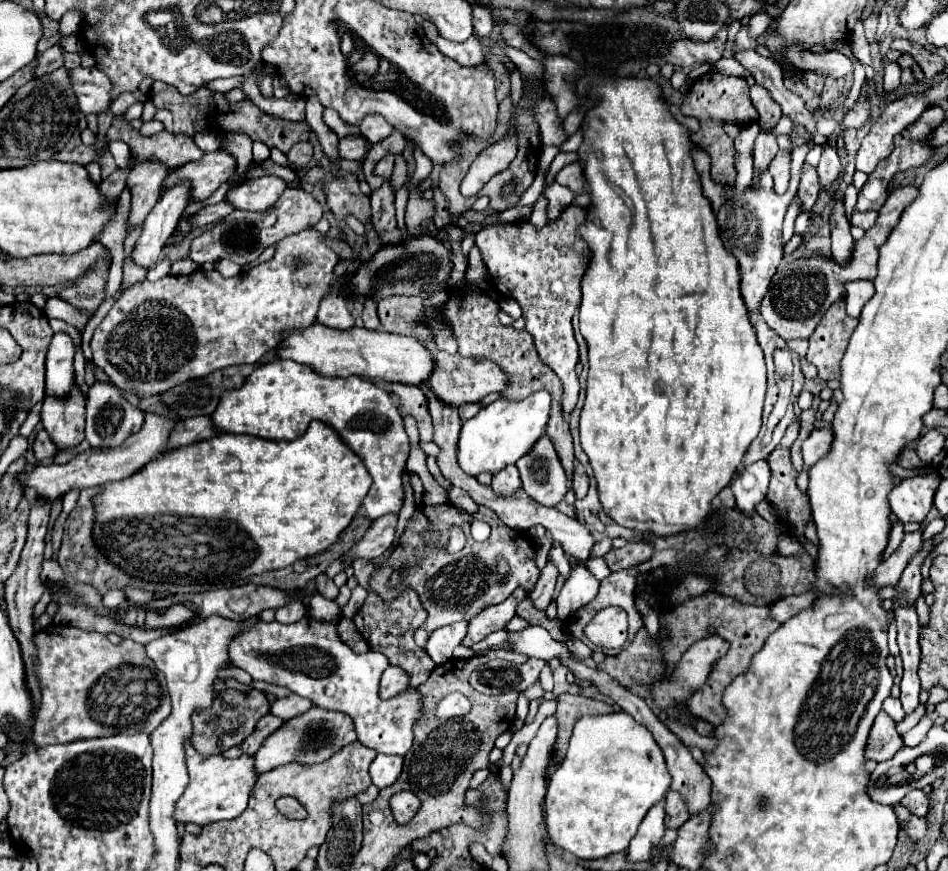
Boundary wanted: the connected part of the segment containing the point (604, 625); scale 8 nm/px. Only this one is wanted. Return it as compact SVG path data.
M604 607L584 627L584 635L600 647L622 647L626 641L626 611L620 607Z

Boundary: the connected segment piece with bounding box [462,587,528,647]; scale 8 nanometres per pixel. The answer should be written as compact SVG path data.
M518 587L504 603L494 605L494 607L486 607L486 611L482 611L482 615L476 615L470 621L468 635L462 641L462 645L470 647L470 645L486 639L494 631L506 629L506 625L510 623L510 619L516 615L518 603L522 603L526 599L526 595L528 595L528 591L524 587Z

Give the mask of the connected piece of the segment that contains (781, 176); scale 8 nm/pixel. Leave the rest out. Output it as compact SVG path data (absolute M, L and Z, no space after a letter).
M780 151L770 163L770 175L774 177L774 189L782 195L788 189L790 179L790 153Z

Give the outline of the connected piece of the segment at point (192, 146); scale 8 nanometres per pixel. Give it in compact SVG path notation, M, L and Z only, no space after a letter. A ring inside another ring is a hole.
M116 119L108 131L108 141L122 139L130 145L132 155L138 161L162 161L168 167L180 167L184 163L200 159L204 153L198 149L194 139L190 135L176 135L170 131L162 131L154 137L144 137L140 131L130 129L130 125L124 119Z

